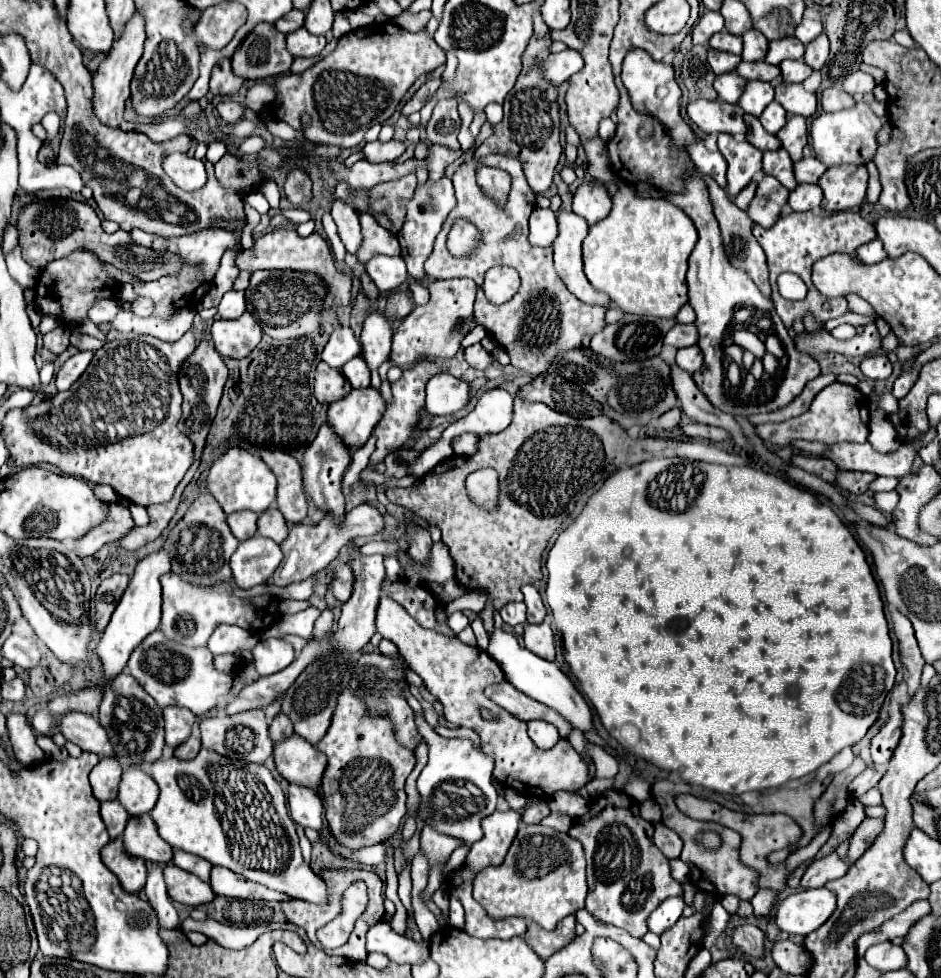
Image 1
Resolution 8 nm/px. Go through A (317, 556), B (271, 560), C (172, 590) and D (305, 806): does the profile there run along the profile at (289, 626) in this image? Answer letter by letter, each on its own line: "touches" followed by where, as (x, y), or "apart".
A: apart
B: apart
C: touches (272, 623)
D: apart

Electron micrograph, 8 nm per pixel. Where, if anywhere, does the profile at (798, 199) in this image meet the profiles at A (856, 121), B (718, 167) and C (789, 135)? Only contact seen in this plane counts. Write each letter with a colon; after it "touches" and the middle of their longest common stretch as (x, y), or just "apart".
A: apart
B: apart
C: apart

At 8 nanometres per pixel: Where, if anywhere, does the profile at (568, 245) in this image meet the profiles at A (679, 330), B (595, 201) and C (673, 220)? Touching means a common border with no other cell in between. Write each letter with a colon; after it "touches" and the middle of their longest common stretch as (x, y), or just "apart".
A: apart
B: touches (579, 215)
C: touches (583, 269)

